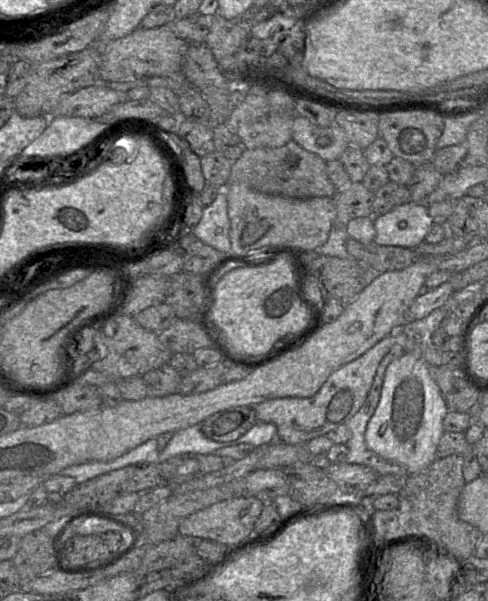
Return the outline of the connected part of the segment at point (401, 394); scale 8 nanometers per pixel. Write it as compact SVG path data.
M405 352L387 367L378 405L365 431L367 447L380 457L400 465L407 474L417 473L436 459L436 450L444 433L443 419L449 411L445 397L429 373L420 353Z

